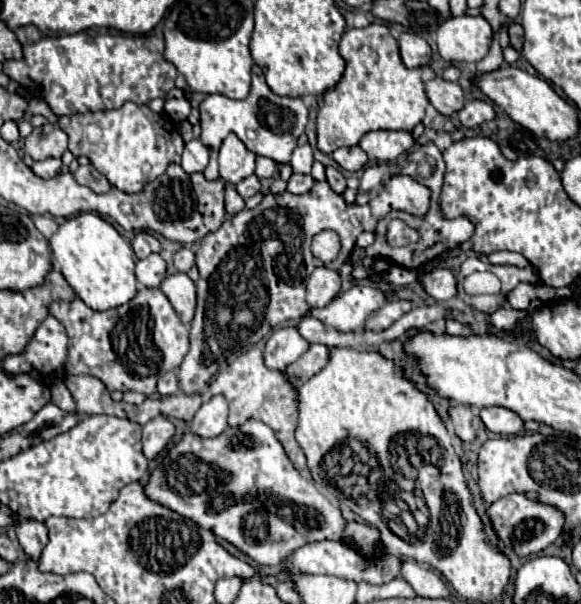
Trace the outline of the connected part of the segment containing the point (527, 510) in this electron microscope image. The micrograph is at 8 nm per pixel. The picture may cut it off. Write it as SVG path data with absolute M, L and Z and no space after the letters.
M511 493L497 499L495 503L491 503L487 515L493 521L493 529L497 531L499 539L503 539L503 543L509 545L519 557L543 551L545 547L555 543L565 529L565 515L557 507L541 501L529 501L521 493Z

